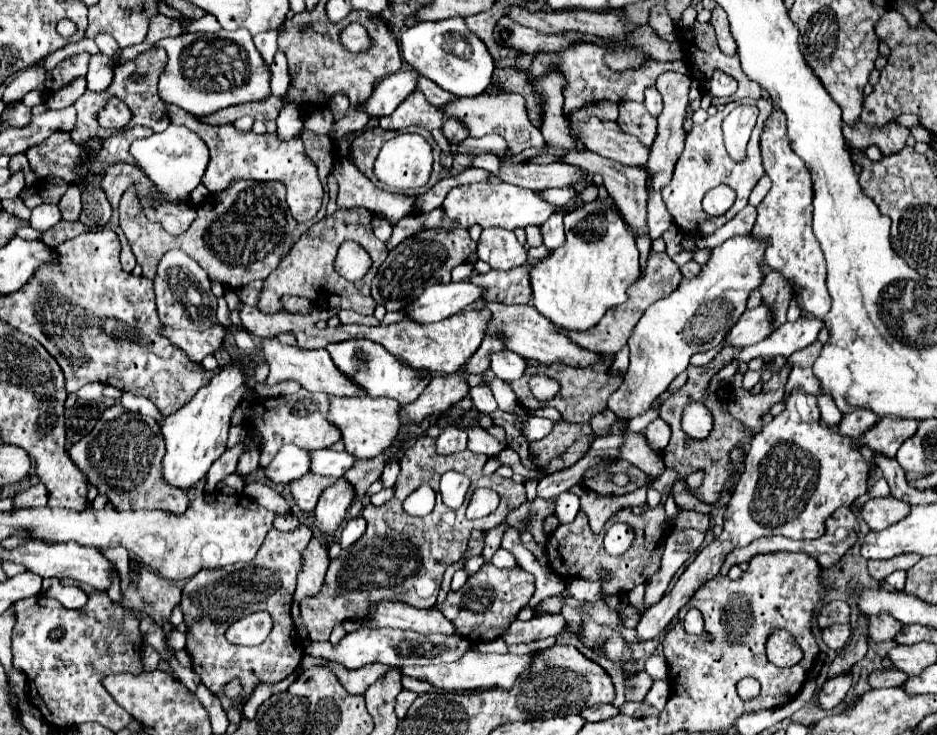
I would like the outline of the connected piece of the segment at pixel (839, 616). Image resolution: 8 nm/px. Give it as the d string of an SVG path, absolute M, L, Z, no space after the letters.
M835 600L835 602L829 602L825 604L821 610L819 610L819 626L821 628L829 628L833 624L845 624L849 622L849 614L851 614L851 606L843 600Z

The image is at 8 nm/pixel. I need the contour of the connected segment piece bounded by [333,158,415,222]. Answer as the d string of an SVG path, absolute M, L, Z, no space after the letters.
M339 158L333 168L333 176L339 182L337 206L339 209L355 207L369 208L369 211L389 214L393 222L405 218L411 212L415 198L389 192L385 188L375 186L357 166L349 164L347 158Z

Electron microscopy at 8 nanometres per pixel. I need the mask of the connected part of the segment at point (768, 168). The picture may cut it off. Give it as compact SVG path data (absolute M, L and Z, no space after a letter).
M775 110L761 134L763 168L765 174L771 178L773 186L769 194L763 198L763 202L757 206L757 222L751 234L753 238L765 242L763 268L781 272L785 280L791 284L793 294L799 300L801 308L815 318L823 318L829 312L827 308L829 298L825 286L827 270L825 270L825 258L821 254L819 242L815 240L811 230L813 180L805 162L793 152L783 122L785 122L785 114L781 110Z

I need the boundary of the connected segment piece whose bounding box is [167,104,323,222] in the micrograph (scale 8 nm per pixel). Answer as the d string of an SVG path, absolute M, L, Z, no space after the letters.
M167 104L167 118L171 124L183 124L189 130L197 132L203 138L203 142L209 146L211 162L201 180L209 192L225 190L229 186L229 182L237 180L237 178L259 180L259 182L281 180L287 188L289 210L291 210L293 218L297 218L297 222L311 220L317 214L321 200L323 200L323 186L317 176L317 166L305 154L299 134L289 142L279 142L277 134L257 136L253 132L239 132L233 126L211 126L173 104Z

